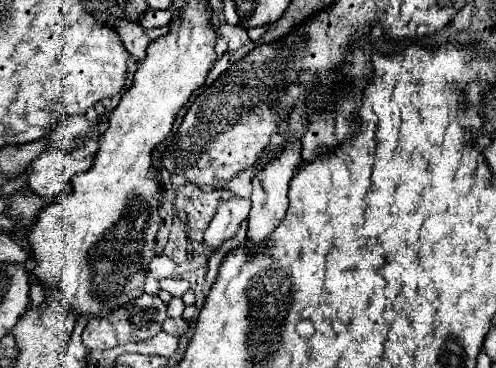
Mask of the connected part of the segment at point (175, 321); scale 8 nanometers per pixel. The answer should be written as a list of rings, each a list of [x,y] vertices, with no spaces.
[[[179,316],[179,318],[169,318],[161,328],[163,328],[165,332],[181,338],[181,336],[189,330],[189,320],[185,320],[183,316]]]

